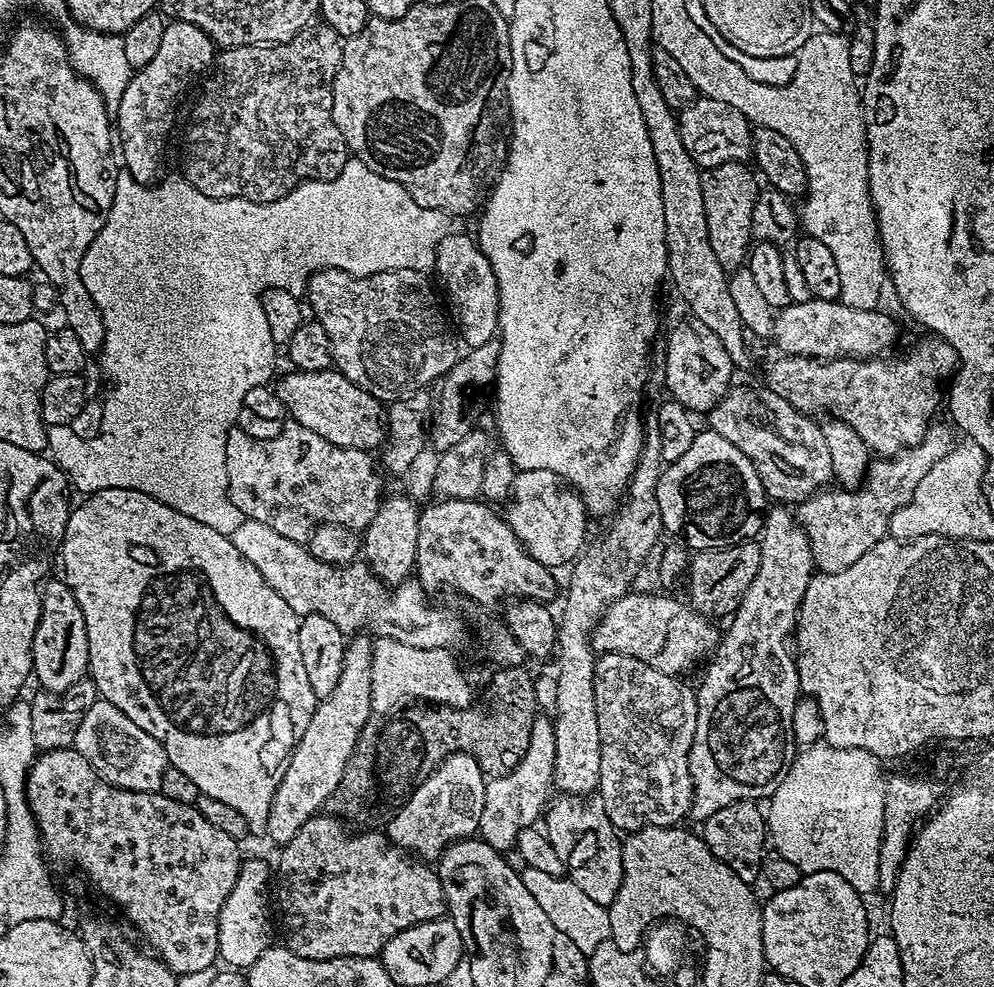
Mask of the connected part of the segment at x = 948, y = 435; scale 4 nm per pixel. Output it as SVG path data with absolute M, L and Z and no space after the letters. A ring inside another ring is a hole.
M933 422L922 442L902 450L896 456L876 458L868 465L863 484L851 490L821 490L798 506L798 520L812 547L812 559L820 572L837 572L854 566L866 550L870 550L889 535L890 518L914 498L918 482L953 447L953 429L947 423Z

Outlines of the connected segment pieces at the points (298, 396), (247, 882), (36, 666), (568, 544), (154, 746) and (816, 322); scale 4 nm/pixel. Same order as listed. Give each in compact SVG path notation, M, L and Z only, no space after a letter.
M288 370L274 384L276 397L295 423L314 430L326 442L343 448L379 449L386 440L386 408L370 393L354 386L341 372L301 372Z
M252 858L250 860L245 859L241 865L239 870L238 881L235 882L235 888L230 894L227 895L226 902L223 903L222 910L219 911L219 924L218 924L218 942L219 942L219 959L223 962L223 960L227 963L225 964L227 967L230 967L234 970L247 970L249 966L253 965L254 962L257 961L257 958L262 955L262 953L267 950L268 947L273 945L274 940L272 940L272 920L274 924L274 918L270 916L270 910L272 911L272 870L271 867L267 866L267 864L258 859Z
M52 578L43 585L40 598L40 617L38 626L34 630L32 643L32 671L34 680L40 683L39 687L45 692L64 692L74 682L85 679L88 672L88 639L86 638L86 618L82 618L82 606L78 606L78 598L65 584L63 579Z
M526 468L517 475L515 487L511 492L511 497L507 501L506 519L508 525L514 530L514 534L522 542L522 546L534 558L534 562L542 562L542 566L553 570L571 565L576 557L580 555L585 547L586 539L584 535L588 532L588 520L590 513L584 506L584 500L580 493L565 484L560 477L545 468Z
M98 698L86 710L76 731L74 747L107 784L135 792L159 792L162 774L170 766L163 746L146 734L142 726L134 726L134 722L130 722L130 718L126 718L118 706L103 698Z
M817 300L790 303L775 313L776 321L771 339L776 340L779 351L785 356L810 356L813 360L835 360L837 358L876 358L896 340L896 324L884 310L854 310L839 300Z

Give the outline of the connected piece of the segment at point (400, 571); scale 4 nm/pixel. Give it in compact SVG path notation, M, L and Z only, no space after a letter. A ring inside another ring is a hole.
M385 495L378 506L378 514L362 532L362 560L383 584L403 584L413 575L418 550L418 522L420 508L408 496Z

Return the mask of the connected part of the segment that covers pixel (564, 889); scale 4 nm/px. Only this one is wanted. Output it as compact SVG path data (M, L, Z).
M523 867L520 872L522 884L533 895L538 906L545 911L546 916L578 947L584 955L592 955L600 944L607 943L610 939L610 918L607 907L589 897L572 880L566 876L556 876L539 871L532 867Z

